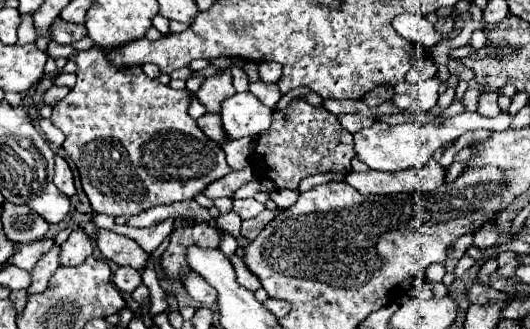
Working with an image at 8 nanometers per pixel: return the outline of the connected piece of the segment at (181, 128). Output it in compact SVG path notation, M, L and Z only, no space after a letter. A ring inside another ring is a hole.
M99 48L81 50L69 60L77 64L77 84L53 106L51 122L65 134L63 148L75 162L83 190L95 212L107 216L133 216L153 206L193 200L211 182L231 172L223 148L209 140L187 114L191 102L189 90L173 90L159 80L151 80L139 66L119 68L109 62Z

